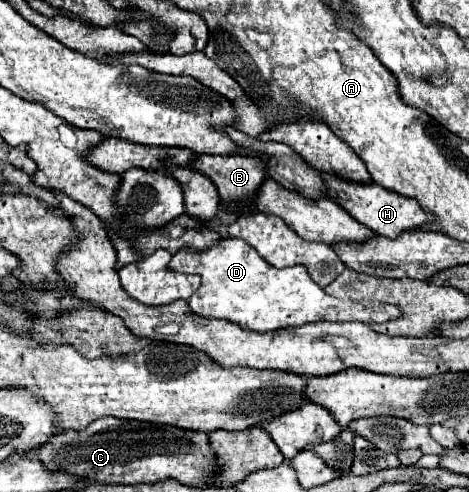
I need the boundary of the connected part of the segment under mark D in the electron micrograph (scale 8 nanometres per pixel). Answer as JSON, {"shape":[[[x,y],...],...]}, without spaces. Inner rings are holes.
{"shape":[[[226,237],[216,247],[208,251],[178,251],[170,267],[182,273],[198,273],[202,285],[190,297],[190,309],[200,317],[228,319],[242,329],[268,333],[284,327],[300,327],[314,321],[360,321],[360,323],[384,323],[390,319],[400,319],[402,311],[396,305],[380,301],[352,303],[328,295],[320,285],[316,285],[304,265],[294,265],[286,269],[276,269],[266,263],[264,257],[252,249],[244,239]]]}

